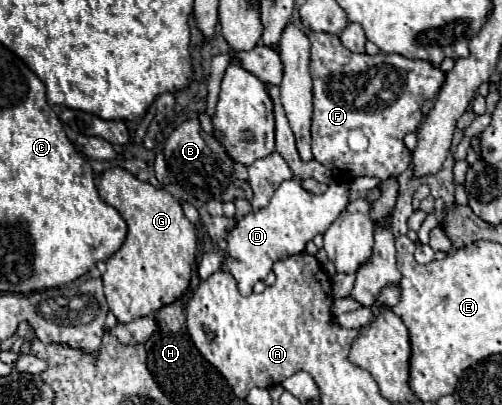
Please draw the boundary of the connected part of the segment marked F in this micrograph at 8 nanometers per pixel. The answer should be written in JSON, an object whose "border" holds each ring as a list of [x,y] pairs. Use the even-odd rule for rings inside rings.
{"border":[[[308,33],[310,39],[310,75],[314,95],[312,115],[312,153],[338,183],[352,183],[356,177],[398,177],[410,165],[410,151],[404,145],[404,135],[416,131],[422,121],[422,103],[434,99],[446,81],[446,73],[430,61],[408,59],[402,55],[354,55],[342,47],[336,35]]]}

